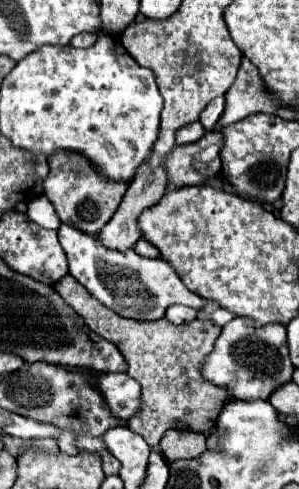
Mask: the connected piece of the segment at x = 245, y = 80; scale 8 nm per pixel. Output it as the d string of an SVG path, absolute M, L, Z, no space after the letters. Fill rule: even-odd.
M244 57L236 79L226 93L226 109L216 127L228 127L254 113L274 113L278 107L282 105L272 101L270 95L264 91L258 69Z

